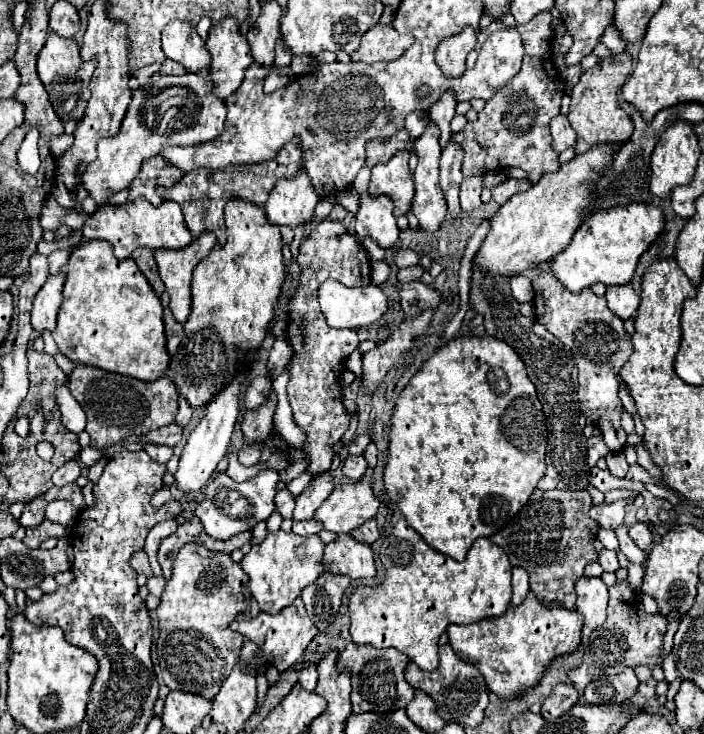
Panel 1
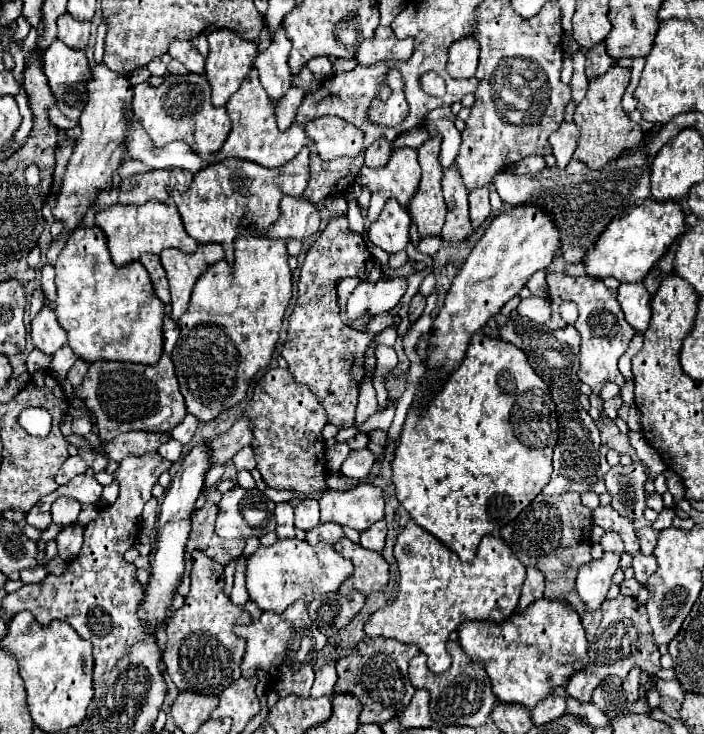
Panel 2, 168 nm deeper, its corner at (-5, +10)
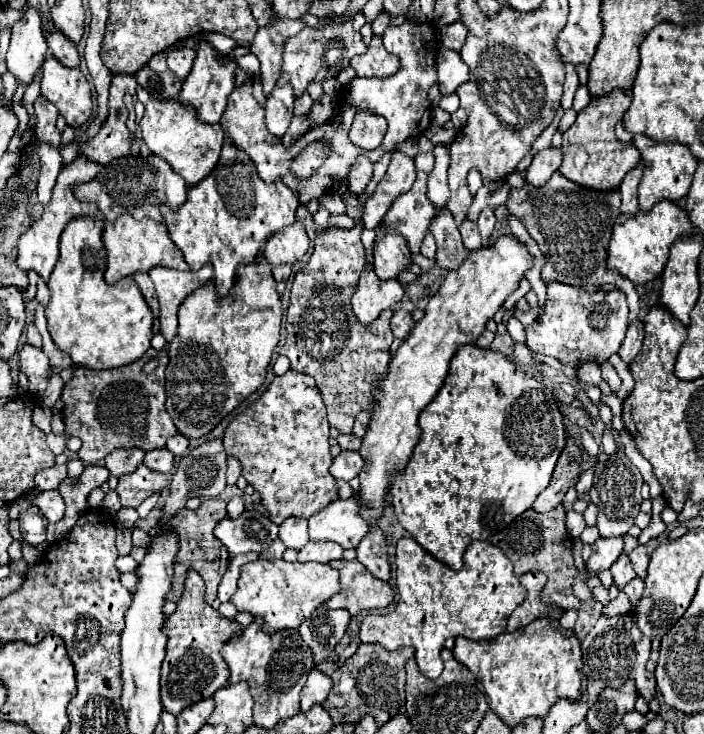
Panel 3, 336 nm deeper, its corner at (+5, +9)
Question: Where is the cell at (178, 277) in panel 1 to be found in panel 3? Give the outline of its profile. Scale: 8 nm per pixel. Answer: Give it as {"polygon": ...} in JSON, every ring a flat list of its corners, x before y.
{"polygon":[[204,265,204,269,198,271,184,271,178,273,174,269,152,269,150,279,154,283,156,289,156,297,160,301,160,333,164,335,166,343,172,343,176,329,178,329,178,321,176,321,176,313,180,303,196,289,210,285,214,281,214,273,210,265]]}

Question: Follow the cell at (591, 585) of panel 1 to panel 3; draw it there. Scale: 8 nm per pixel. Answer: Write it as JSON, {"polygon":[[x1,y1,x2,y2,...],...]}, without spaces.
{"polygon":[[600,537,594,545,592,545,592,557,586,563,588,567,588,575,596,575,596,571,604,571,610,569,612,563,620,557,622,553,622,537]]}

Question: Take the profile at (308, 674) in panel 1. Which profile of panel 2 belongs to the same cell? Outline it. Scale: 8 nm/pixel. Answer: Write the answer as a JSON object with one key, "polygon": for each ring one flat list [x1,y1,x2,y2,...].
{"polygon":[[326,662,324,666,320,666,316,672,314,672,314,684,312,684,312,690,310,694,314,698,318,696,324,696,324,694,332,694,334,690,334,684,336,684,336,668,334,668,334,662]]}

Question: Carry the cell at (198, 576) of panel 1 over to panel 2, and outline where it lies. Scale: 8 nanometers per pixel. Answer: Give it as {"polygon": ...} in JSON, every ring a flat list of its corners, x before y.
{"polygon":[[202,550,192,552,192,572,190,572,190,592,184,600,184,606,178,610,172,610,168,622,166,622,166,648,162,652,162,660,166,654,174,654,180,658,178,666,166,666,168,676,178,686,178,690,198,692,198,694,220,694,224,688,228,688,234,680,240,676,240,664,242,656,246,652,246,640,234,634,234,624,246,624,250,622,250,612,246,612,242,606,236,606,230,596,224,592,224,566,212,558,208,558]]}

